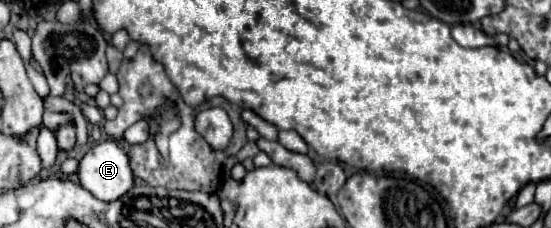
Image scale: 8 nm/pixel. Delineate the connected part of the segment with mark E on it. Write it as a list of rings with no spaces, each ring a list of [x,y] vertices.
[[[114,140],[90,148],[90,152],[80,160],[78,178],[82,188],[104,202],[118,200],[134,186],[130,158]]]

